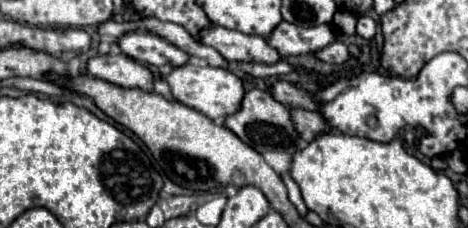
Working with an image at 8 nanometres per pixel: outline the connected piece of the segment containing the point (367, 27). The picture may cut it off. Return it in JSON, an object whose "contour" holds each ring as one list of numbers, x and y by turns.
{"contour":[[360,16,358,26,356,26,356,34,366,40,372,40,376,34,376,20,370,16]]}

